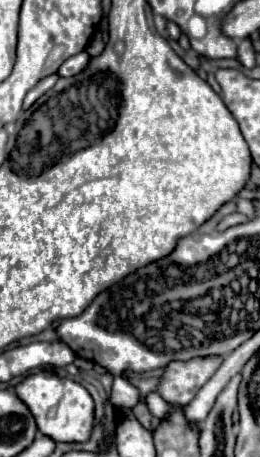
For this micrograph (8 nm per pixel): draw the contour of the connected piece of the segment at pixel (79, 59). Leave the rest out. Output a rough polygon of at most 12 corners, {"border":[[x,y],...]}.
{"border":[[86,50],[70,56],[60,66],[58,76],[76,76],[88,66]]}

